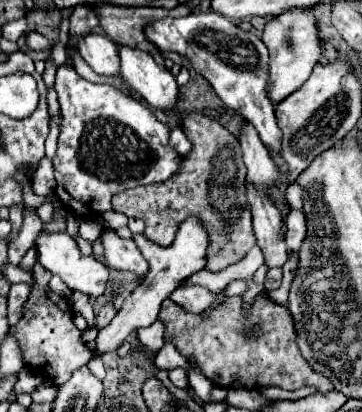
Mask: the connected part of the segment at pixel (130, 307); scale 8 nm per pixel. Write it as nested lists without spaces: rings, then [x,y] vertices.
[[[188,217],[180,223],[180,227],[176,231],[176,239],[170,247],[154,245],[144,235],[136,235],[134,241],[136,241],[138,249],[142,251],[142,255],[146,257],[146,261],[150,263],[150,271],[146,273],[144,281],[132,291],[132,295],[126,297],[126,301],[124,301],[122,309],[116,313],[116,317],[104,329],[100,329],[98,339],[96,339],[96,347],[102,353],[116,351],[132,331],[138,331],[142,327],[150,327],[158,319],[160,303],[164,299],[168,299],[170,293],[176,287],[180,287],[184,283],[184,279],[188,279],[188,275],[194,275],[206,267],[208,231],[204,229],[204,225],[198,217]]]

